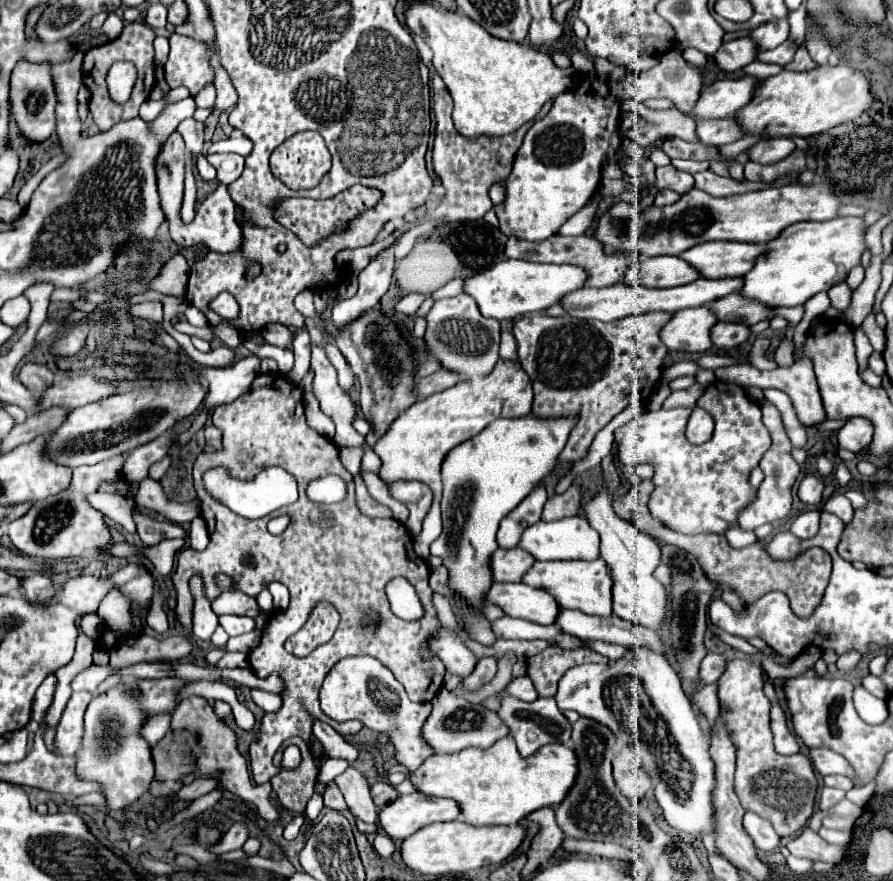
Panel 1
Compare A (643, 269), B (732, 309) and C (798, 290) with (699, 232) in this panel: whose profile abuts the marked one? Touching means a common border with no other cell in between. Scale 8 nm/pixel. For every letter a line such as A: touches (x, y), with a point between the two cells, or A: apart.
A: touches (660, 255)
B: apart
C: touches (802, 221)

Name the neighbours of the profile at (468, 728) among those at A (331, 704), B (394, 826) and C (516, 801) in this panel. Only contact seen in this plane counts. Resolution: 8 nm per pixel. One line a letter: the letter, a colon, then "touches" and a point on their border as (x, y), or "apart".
A: touches (423, 726)
B: apart
C: touches (486, 747)

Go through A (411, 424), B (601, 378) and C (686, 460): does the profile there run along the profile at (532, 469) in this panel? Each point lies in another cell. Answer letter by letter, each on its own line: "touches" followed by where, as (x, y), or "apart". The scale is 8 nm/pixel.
A: touches (441, 474)
B: touches (561, 417)
C: apart

